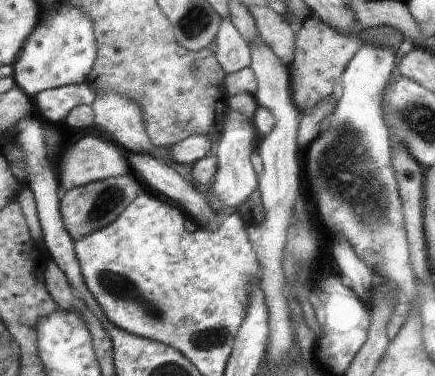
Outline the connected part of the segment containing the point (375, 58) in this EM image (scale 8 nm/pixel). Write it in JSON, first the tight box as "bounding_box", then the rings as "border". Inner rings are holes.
{"bounding_box":[306,43,418,294],"border":[[[364,43],[352,56],[341,75],[343,93],[330,109],[332,123],[308,147],[306,177],[324,223],[345,238],[370,270],[395,283],[405,294],[418,291],[418,283],[411,268],[402,203],[392,169],[390,133],[381,108],[381,95],[393,73],[397,50]]]}

